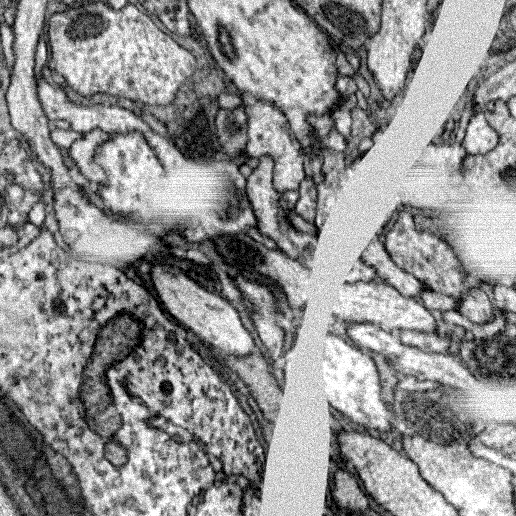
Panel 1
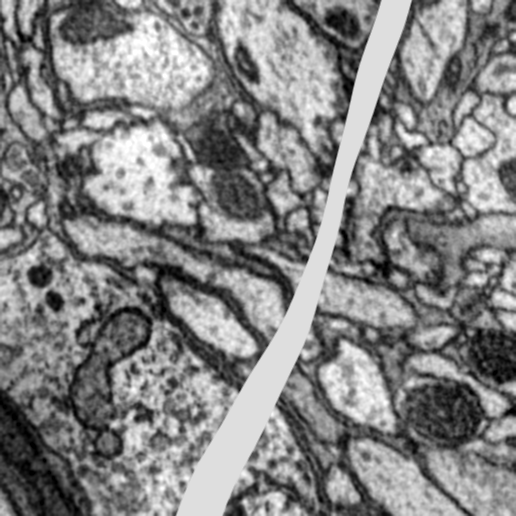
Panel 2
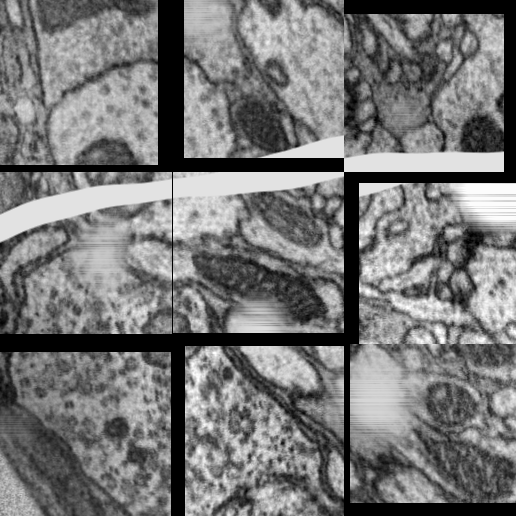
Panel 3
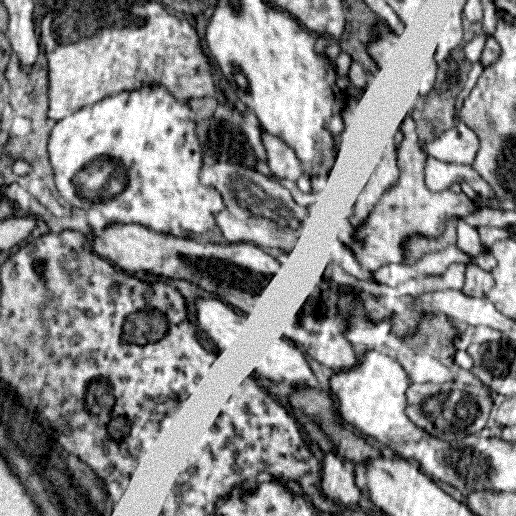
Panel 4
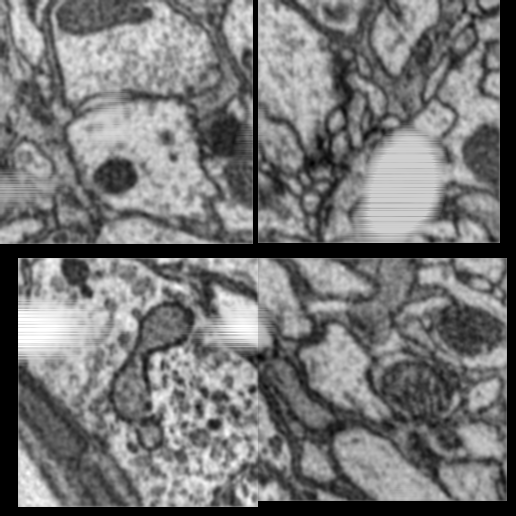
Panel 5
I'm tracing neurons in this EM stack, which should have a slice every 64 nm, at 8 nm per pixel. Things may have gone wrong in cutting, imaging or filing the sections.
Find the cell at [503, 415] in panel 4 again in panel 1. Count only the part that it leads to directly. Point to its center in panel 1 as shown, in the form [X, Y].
[496, 435]

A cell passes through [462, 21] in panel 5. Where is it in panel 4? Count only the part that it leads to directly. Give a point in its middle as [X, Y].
[472, 51]

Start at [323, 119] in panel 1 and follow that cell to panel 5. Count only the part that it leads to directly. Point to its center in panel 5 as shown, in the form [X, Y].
[335, 124]

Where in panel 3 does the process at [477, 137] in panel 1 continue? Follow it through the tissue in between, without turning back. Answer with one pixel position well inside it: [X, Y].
[426, 142]

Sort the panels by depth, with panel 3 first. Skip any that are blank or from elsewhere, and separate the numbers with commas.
3, 4, 5, 2, 1

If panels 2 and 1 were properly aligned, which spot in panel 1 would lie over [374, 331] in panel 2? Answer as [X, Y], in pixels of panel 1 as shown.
[375, 331]

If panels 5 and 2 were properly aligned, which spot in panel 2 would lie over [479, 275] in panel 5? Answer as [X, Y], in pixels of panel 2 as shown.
[513, 298]

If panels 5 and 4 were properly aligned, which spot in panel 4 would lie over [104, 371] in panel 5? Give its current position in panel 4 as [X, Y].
[74, 374]

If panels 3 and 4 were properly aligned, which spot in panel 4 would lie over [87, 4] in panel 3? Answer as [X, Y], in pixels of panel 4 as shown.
[94, 22]

